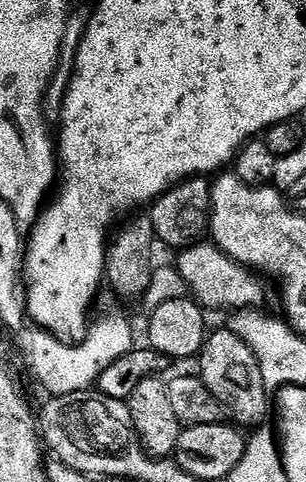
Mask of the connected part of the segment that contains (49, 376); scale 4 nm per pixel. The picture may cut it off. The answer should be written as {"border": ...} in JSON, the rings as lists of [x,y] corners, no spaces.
{"border":[[[111,314],[92,325],[85,340],[77,345],[65,345],[47,331],[34,331],[29,340],[31,370],[36,380],[52,397],[72,397],[84,393],[89,386],[94,387],[101,373],[117,362],[121,356],[135,348],[136,342],[129,323],[119,314]]]}

